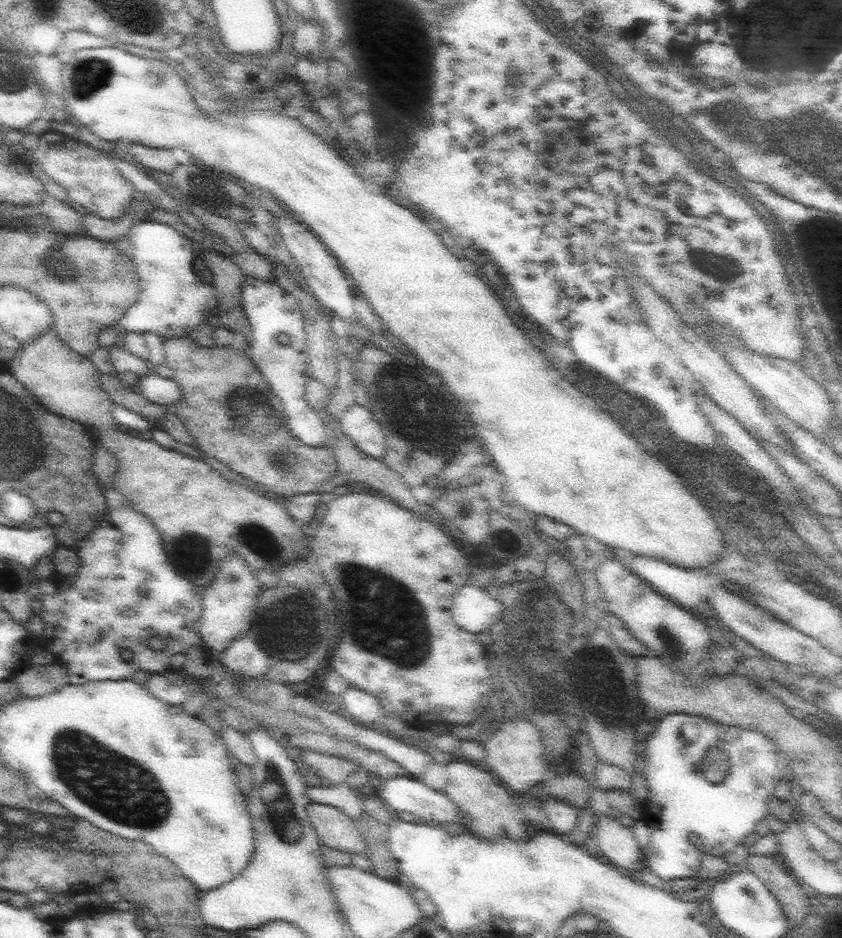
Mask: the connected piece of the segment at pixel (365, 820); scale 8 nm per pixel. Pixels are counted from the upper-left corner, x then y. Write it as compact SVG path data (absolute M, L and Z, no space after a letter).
M365 812L355 820L355 826L365 838L365 846L367 846L365 856L373 866L373 874L377 874L385 880L395 878L399 866L389 850L389 826L377 822L375 818L371 818Z

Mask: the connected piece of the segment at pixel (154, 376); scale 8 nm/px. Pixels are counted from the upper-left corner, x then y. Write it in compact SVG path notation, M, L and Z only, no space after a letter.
M149 372L147 376L143 376L135 384L135 388L145 400L149 400L153 404L163 404L163 406L173 404L175 406L181 400L181 388L179 388L177 380L163 378L157 372Z

